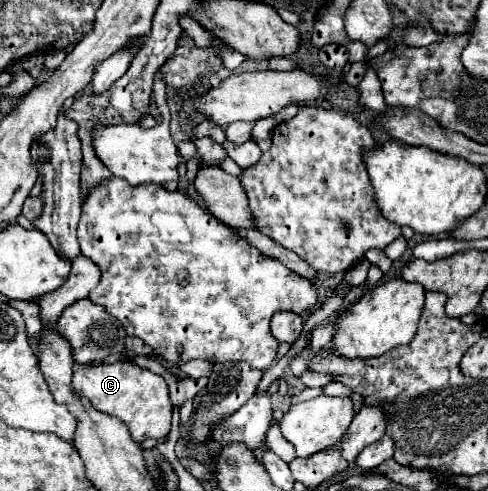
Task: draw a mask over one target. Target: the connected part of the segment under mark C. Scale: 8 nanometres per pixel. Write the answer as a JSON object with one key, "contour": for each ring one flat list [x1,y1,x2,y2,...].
{"contour":[[134,362,82,366,74,372,72,386,80,396,86,396,98,412,120,418,136,442,146,438,162,440,170,432,172,402,168,398,168,384,160,374,154,374,148,368,142,368]]}

